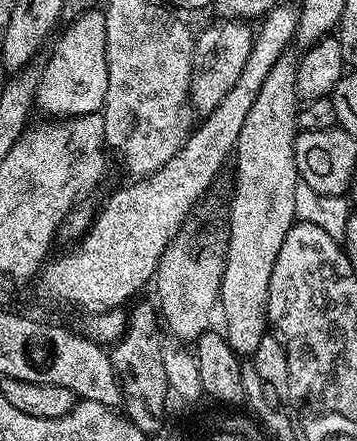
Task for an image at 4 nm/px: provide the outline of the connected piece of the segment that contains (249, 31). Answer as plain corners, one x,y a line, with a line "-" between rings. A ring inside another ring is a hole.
219,18
195,38
193,50
193,70
191,71
190,105
196,113
206,114
221,106
221,98
233,90
245,62
249,62
249,50
253,39
253,28
250,23
241,20

